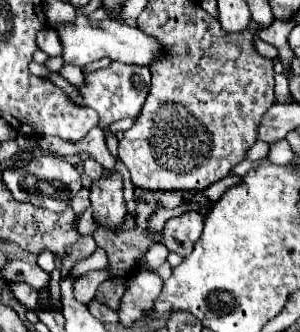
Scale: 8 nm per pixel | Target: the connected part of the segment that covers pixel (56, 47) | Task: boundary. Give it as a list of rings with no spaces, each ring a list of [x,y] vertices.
[[[46,28],[38,34],[38,48],[48,56],[62,56],[62,44],[58,34],[52,28]]]

